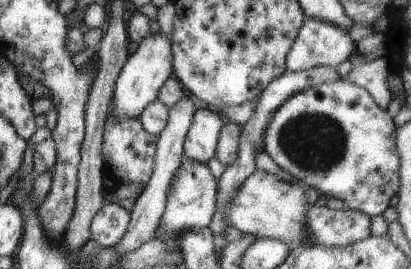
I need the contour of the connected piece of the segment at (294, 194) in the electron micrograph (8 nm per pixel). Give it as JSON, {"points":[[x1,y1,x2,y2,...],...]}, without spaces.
{"points":[[255,170,241,182,232,200,224,206,222,216,225,223,241,233,299,245,307,244,302,240,306,234,304,232,304,215,310,206,306,202,303,190,297,186,280,180,276,175]]}

